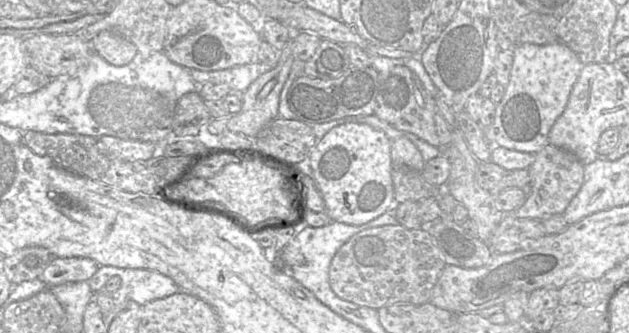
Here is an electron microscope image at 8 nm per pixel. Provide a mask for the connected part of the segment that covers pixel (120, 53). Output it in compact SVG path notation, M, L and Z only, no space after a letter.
M102 31L91 41L92 51L114 66L129 64L138 53L137 47L115 32Z

